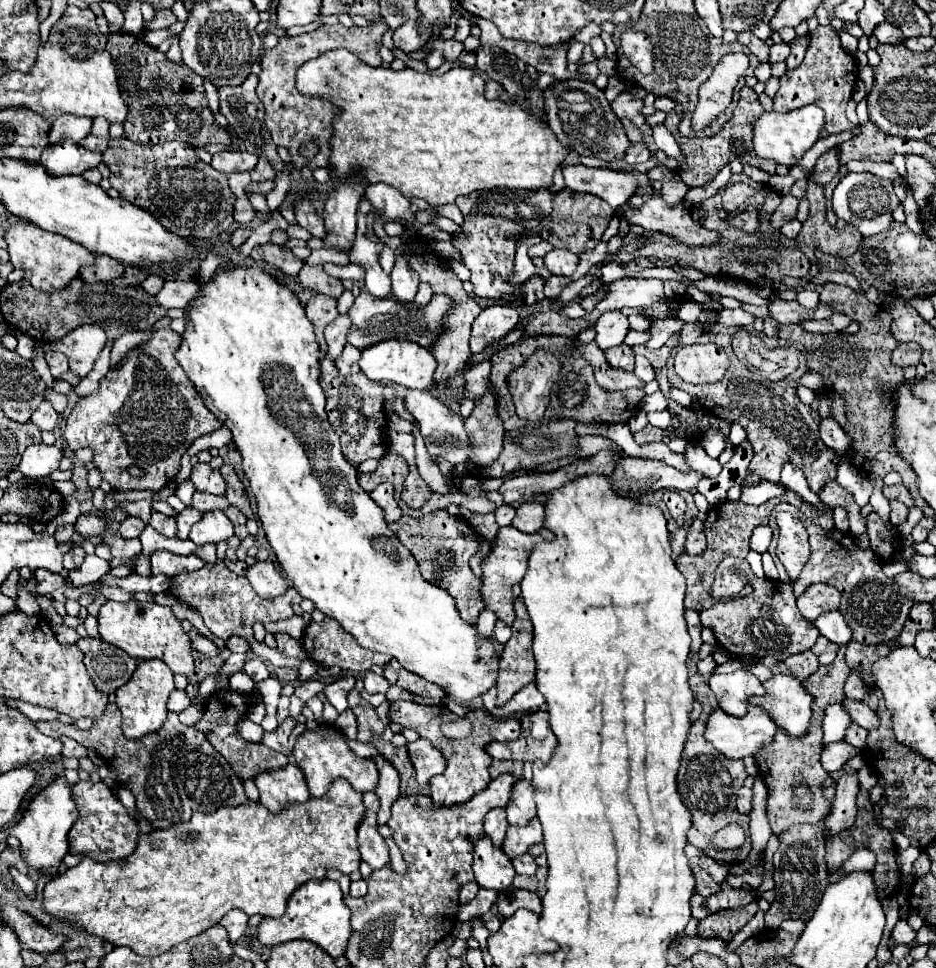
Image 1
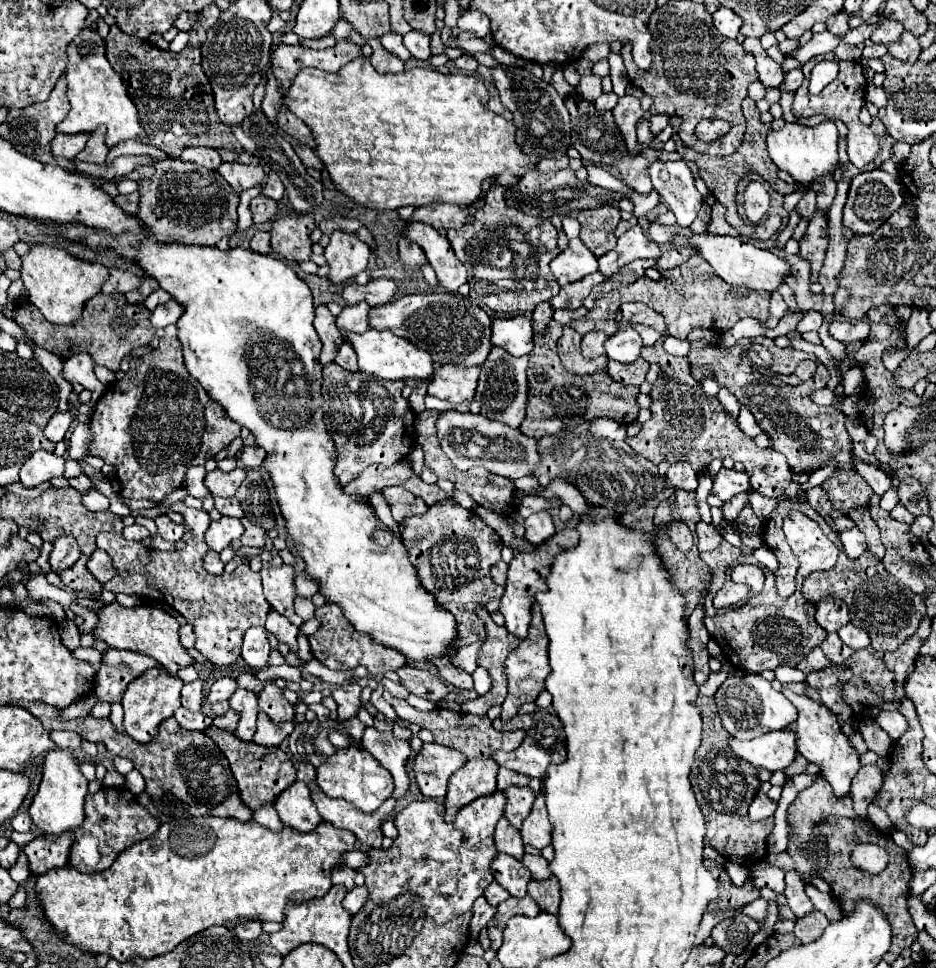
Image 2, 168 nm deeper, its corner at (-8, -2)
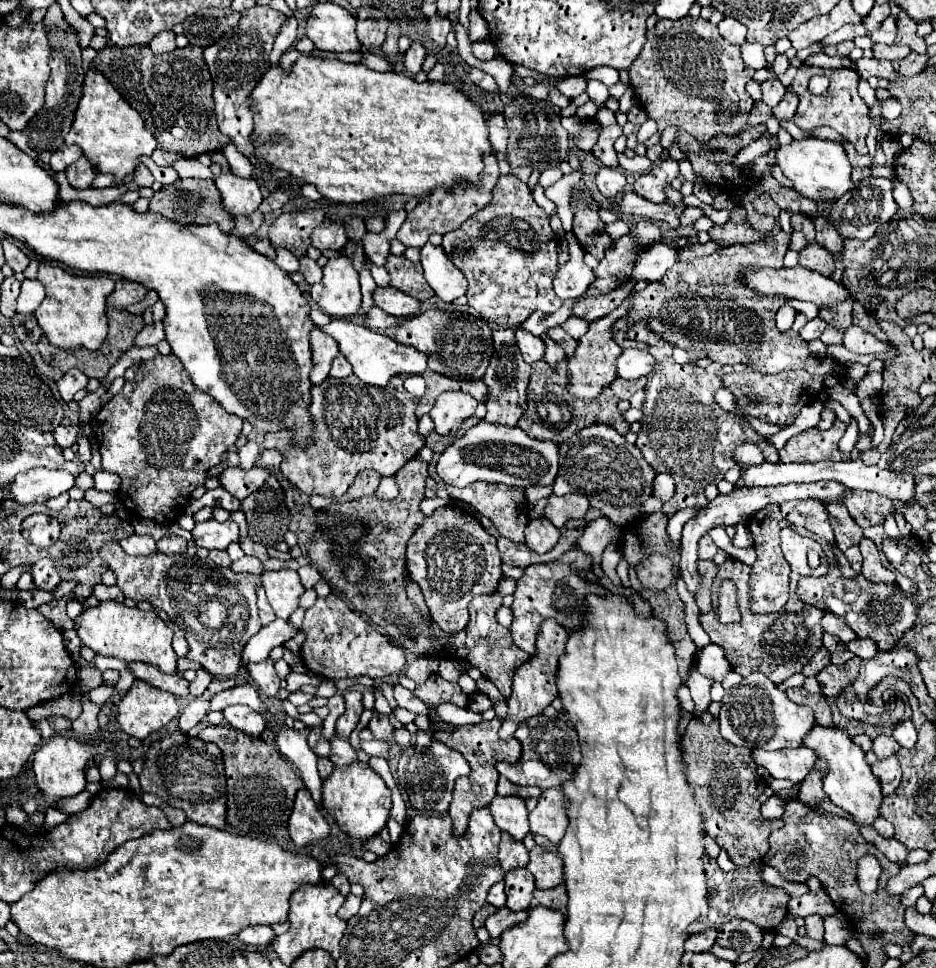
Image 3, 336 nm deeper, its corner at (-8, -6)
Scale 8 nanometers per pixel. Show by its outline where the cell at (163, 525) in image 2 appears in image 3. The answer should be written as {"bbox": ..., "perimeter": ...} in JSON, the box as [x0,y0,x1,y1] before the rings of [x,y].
{"bbox":[157,534,189,554],"perimeter":[[[171,534],[171,536],[161,538],[157,542],[157,548],[159,548],[161,554],[181,554],[181,552],[185,552],[189,548],[189,542]]]}

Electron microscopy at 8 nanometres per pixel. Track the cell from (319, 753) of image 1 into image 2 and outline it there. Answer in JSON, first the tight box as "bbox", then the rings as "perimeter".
{"bbox":[317,748,393,812],"perimeter":[[[337,748],[333,756],[317,768],[317,784],[329,798],[345,798],[363,812],[375,812],[393,792],[393,778],[363,748]]]}

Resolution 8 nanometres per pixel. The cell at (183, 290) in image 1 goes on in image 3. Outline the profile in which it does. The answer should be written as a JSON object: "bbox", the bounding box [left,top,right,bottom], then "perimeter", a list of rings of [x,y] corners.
{"bbox":[135,322,165,348],"perimeter":[[[155,322],[155,324],[145,326],[145,328],[137,334],[135,346],[139,346],[139,348],[143,348],[143,346],[157,346],[163,338],[165,338],[163,322]]]}

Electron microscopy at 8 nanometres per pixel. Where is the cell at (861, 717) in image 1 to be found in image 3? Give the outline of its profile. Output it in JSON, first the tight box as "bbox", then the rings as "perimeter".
{"bbox":[893,720,917,748],"perimeter":[[[903,720],[903,722],[899,722],[897,726],[895,726],[895,730],[893,730],[893,738],[903,746],[903,748],[915,748],[915,744],[917,744],[917,730],[915,730],[915,726],[913,726],[913,722],[911,720]]]}

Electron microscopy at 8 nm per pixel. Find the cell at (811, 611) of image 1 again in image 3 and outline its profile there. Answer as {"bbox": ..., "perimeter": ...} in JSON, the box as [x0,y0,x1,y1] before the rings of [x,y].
{"bbox":[823,612,857,644],"perimeter":[[[825,612],[825,616],[823,616],[823,628],[825,628],[825,632],[839,636],[845,644],[857,638],[857,634],[841,618],[837,618],[837,616],[829,614],[829,612]]]}

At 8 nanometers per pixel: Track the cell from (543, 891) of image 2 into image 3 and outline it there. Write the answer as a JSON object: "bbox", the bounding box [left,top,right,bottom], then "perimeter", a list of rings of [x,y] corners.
{"bbox":[531,884,567,914],"perimeter":[[[565,884],[553,888],[553,890],[535,890],[531,906],[549,906],[555,910],[561,910],[567,914],[567,890]]]}

